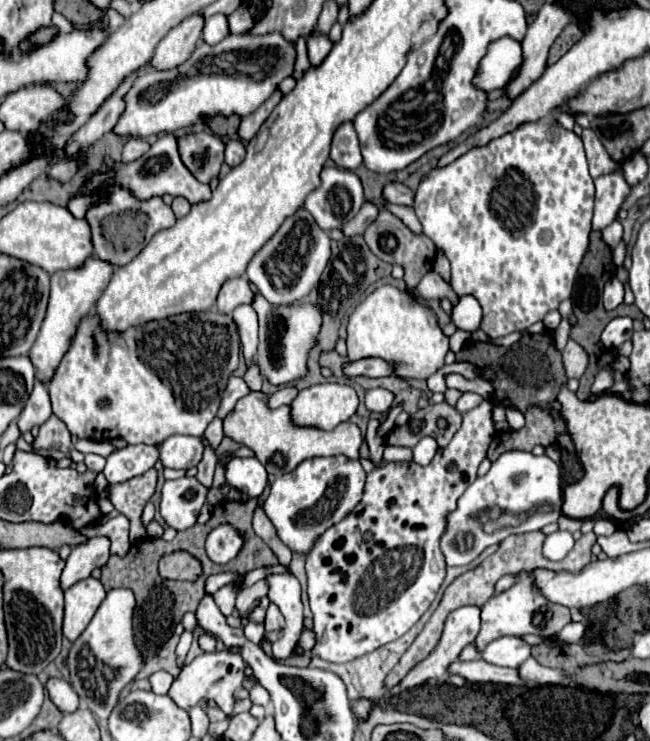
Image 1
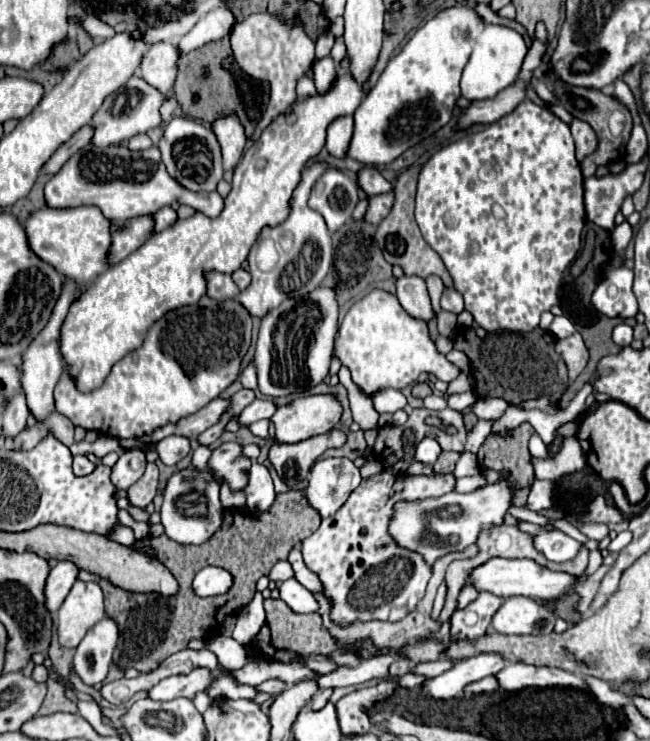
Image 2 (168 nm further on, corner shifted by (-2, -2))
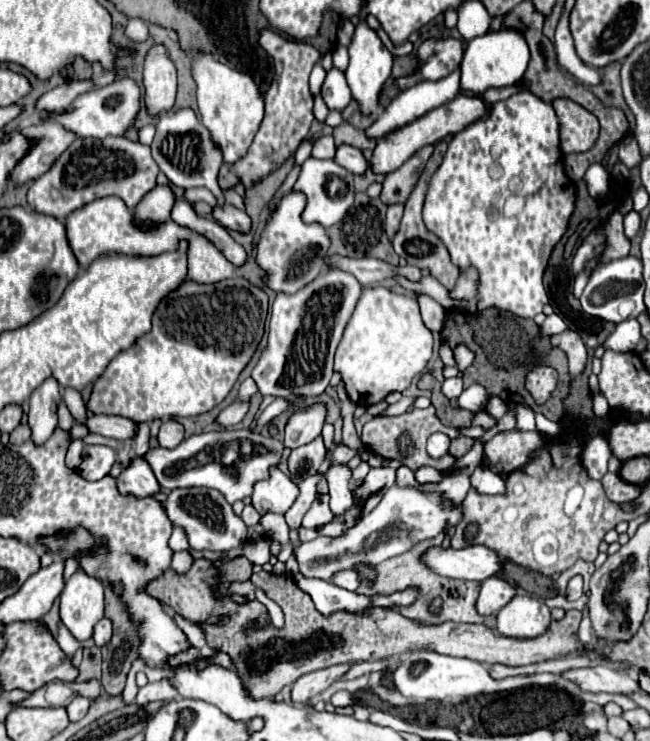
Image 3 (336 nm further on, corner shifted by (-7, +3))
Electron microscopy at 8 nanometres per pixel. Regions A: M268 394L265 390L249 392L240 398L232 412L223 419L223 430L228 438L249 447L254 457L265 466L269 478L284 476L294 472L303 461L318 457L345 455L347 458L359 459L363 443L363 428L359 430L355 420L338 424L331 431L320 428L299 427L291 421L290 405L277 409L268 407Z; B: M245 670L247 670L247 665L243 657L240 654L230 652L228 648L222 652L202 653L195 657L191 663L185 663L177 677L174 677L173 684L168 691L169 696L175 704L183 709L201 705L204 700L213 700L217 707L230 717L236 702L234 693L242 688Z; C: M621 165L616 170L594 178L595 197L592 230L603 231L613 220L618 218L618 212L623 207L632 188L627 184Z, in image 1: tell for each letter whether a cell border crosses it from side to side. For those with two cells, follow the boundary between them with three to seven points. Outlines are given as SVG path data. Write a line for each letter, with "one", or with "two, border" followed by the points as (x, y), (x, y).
A: one
B: one
C: one

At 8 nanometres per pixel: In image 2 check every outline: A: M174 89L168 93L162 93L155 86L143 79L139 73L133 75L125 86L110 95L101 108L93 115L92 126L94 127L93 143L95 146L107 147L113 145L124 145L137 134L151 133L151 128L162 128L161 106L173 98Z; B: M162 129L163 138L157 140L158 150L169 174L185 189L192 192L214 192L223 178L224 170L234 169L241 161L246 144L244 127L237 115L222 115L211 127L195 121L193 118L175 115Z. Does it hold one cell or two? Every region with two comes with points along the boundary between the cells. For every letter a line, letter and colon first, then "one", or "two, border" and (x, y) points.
A: one
B: two, border (211, 126), (220, 147), (221, 164), (224, 169)

